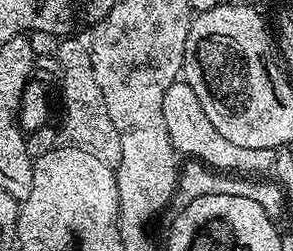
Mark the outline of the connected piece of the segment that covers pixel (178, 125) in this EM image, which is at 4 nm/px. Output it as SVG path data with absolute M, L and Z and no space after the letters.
M179 78L172 82L172 86L168 86L168 90L164 93L162 109L164 123L168 126L168 138L179 157L200 160L215 170L229 170L234 174L262 174L265 173L262 172L265 168L275 167L275 149L252 150L236 146L236 142L228 142L228 138L224 138L224 134L220 134L220 130L212 126L208 114L204 114L203 108L200 107L200 98L196 98L192 86L188 86L185 80Z

